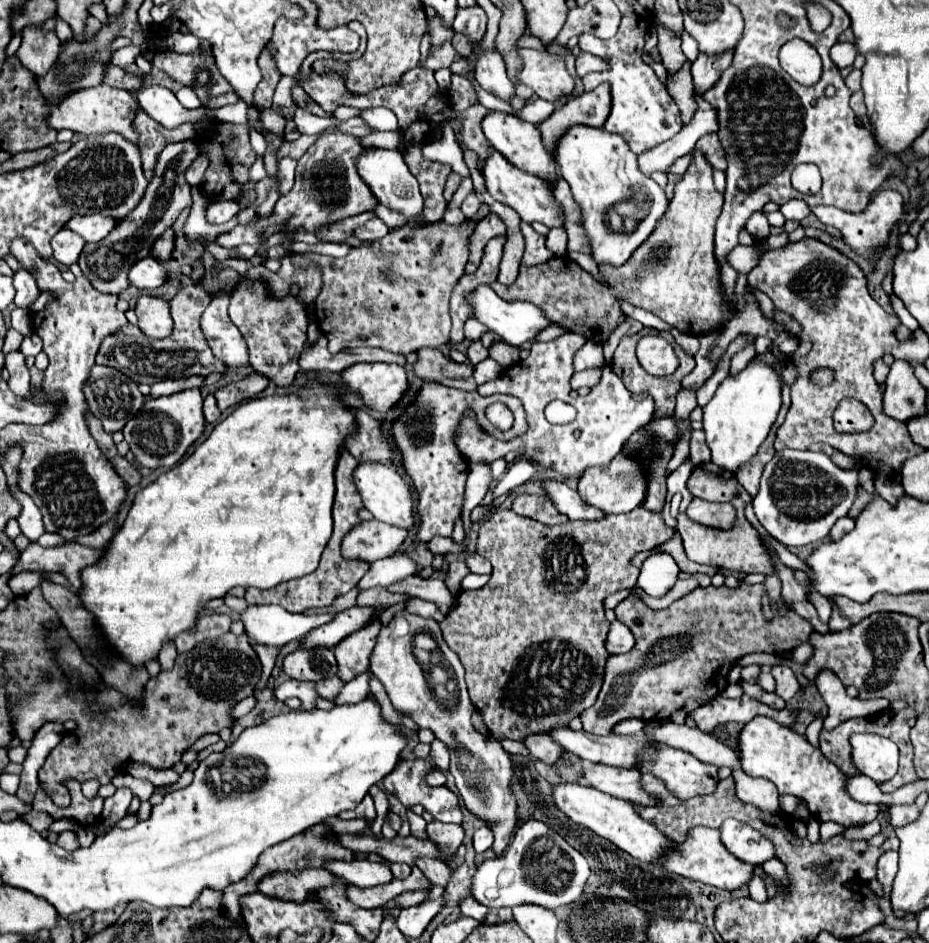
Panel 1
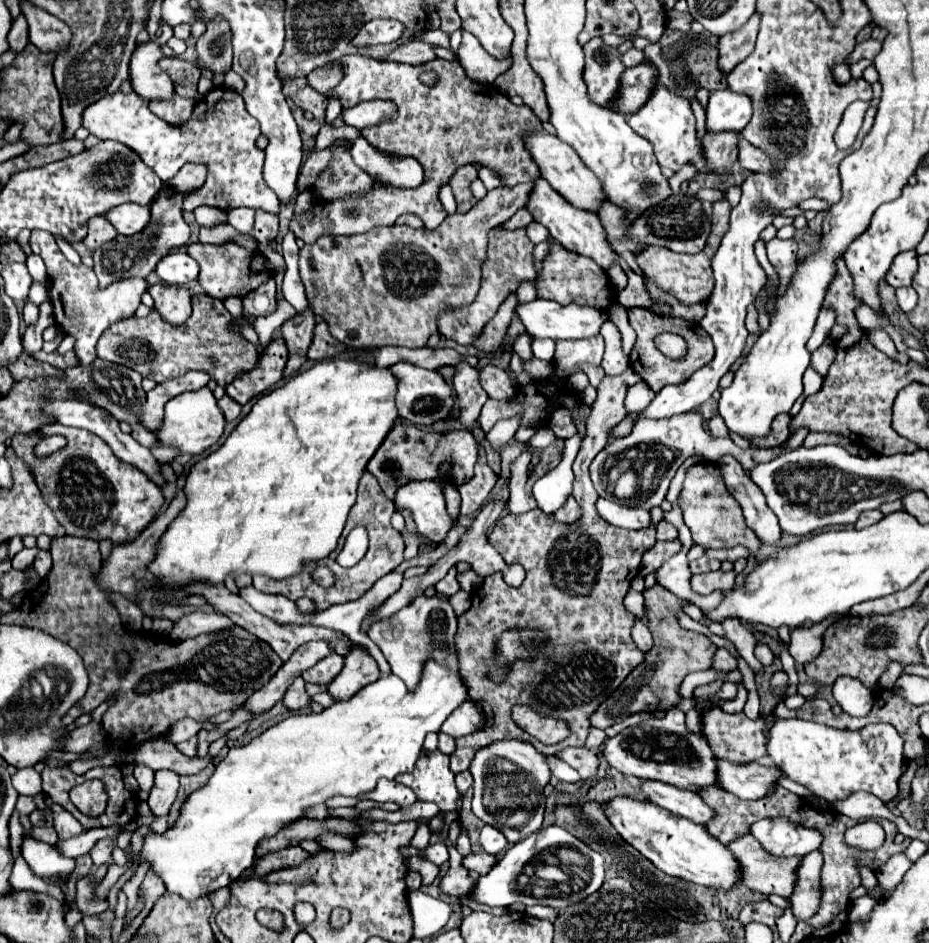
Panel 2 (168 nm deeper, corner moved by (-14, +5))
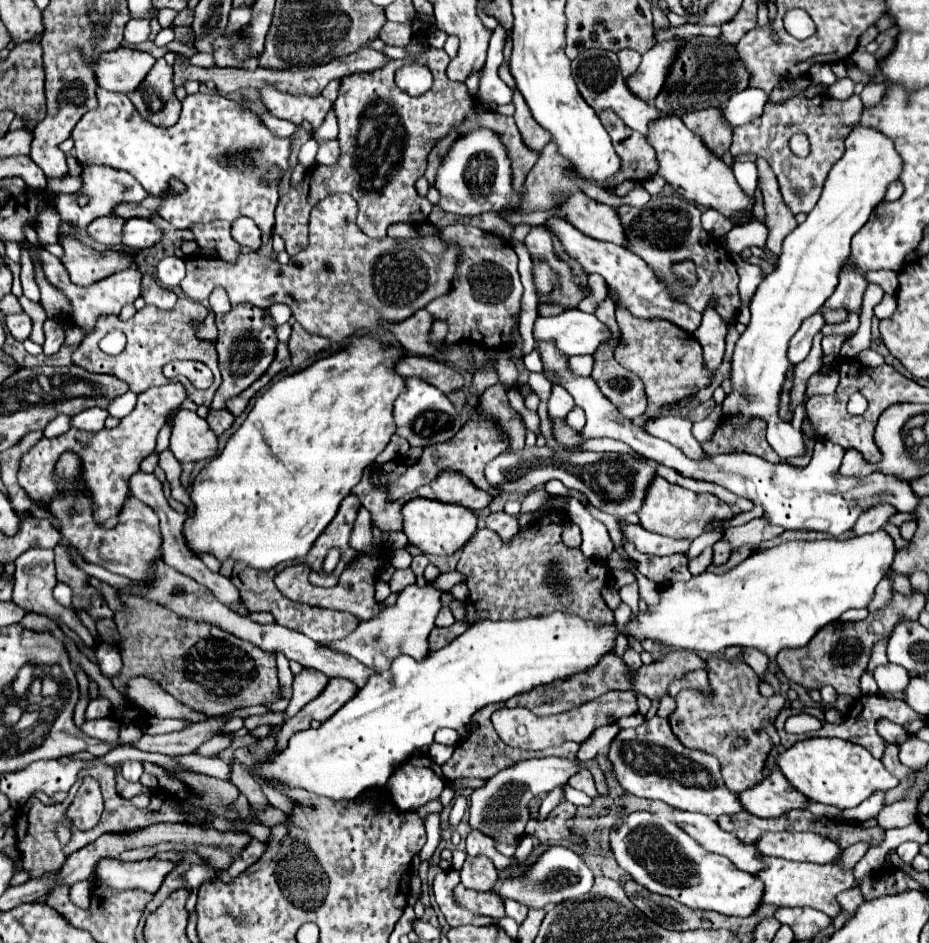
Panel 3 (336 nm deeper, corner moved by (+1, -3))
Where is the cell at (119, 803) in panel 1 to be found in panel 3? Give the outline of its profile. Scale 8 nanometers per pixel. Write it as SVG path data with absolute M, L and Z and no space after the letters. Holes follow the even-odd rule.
M124 761L122 763L122 777L126 781L138 783L138 779L140 779L142 773L144 773L144 769L142 769L142 763L140 761Z

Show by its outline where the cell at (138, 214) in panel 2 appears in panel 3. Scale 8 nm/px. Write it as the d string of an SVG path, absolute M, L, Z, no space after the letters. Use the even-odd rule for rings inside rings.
M126 219L124 229L122 229L122 245L130 249L144 249L152 247L162 239L162 231L154 227L152 221L148 219Z

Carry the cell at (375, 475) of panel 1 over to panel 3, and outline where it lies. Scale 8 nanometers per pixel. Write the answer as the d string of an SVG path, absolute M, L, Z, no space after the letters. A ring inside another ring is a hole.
M416 497L404 503L402 515L404 515L404 535L408 537L408 543L426 555L428 553L452 555L458 547L466 545L476 531L476 517L472 515L472 511L454 503Z

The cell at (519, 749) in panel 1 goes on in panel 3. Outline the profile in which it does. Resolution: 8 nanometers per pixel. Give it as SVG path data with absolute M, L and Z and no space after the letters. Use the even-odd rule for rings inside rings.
M568 783L562 787L562 793L564 793L564 797L566 797L570 803L574 803L574 805L590 805L590 797L588 797L586 793L580 793L580 791L572 789Z

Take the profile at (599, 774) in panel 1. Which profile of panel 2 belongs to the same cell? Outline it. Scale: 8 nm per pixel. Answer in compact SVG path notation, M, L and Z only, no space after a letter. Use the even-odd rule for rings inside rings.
M643 781L641 791L649 797L651 803L655 803L679 817L691 819L693 823L707 825L715 817L715 813L709 809L709 805L697 793L683 791L683 789L677 789L673 785L659 783L659 781Z

